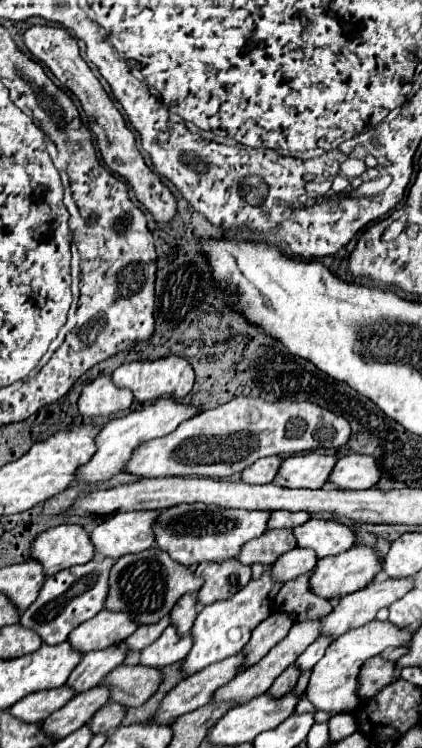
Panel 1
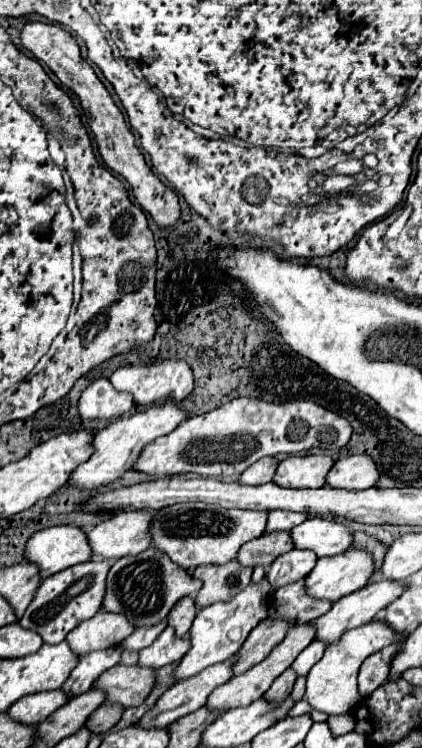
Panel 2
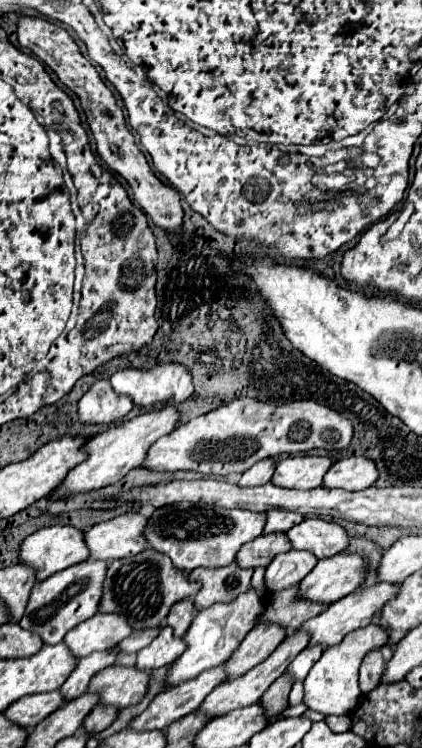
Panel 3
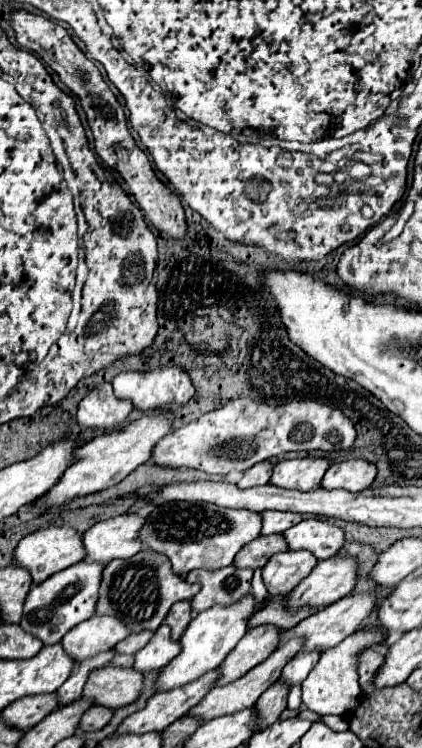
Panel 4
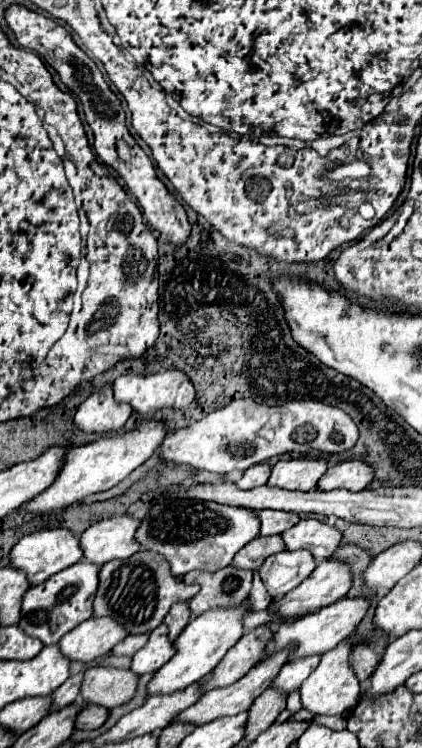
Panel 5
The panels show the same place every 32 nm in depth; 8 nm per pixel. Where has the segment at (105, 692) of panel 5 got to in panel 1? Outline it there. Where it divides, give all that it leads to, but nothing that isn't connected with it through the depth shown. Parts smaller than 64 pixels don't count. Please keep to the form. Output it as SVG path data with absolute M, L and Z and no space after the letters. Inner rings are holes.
M118 666L104 680L110 686L110 698L124 706L142 706L154 696L162 684L160 668L148 666Z

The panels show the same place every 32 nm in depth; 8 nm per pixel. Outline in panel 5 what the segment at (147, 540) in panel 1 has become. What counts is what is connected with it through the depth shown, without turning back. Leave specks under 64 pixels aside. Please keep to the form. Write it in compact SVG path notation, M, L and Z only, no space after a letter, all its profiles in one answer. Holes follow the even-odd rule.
M114 516L92 524L80 536L84 558L98 566L116 558L120 560L130 558L140 550L134 538L138 526L140 526L140 520L132 516Z

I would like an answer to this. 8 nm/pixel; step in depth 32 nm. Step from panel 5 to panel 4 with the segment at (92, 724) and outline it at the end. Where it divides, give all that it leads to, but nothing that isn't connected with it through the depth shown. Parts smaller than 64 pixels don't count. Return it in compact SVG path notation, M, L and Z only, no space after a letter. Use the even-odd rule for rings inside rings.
M92 706L88 712L84 712L82 720L80 720L80 728L84 732L94 732L94 730L102 730L110 720L112 720L114 710L106 708L106 706Z

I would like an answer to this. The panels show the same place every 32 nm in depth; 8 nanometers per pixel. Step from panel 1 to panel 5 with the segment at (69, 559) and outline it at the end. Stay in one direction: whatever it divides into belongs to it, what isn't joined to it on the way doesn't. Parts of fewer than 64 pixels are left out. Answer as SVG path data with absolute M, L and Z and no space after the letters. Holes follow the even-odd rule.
M46 528L46 530L38 530L32 532L28 536L24 536L10 552L10 562L14 568L20 568L28 574L28 580L32 586L42 584L44 580L48 580L52 574L76 564L82 558L82 548L78 538L66 530L66 528Z

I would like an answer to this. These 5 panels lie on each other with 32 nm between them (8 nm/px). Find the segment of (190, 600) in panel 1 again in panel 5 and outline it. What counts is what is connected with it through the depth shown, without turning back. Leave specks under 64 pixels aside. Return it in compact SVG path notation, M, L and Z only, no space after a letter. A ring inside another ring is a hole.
M178 602L170 608L170 612L164 618L164 624L170 628L170 640L174 642L174 638L178 638L178 634L182 634L182 630L186 628L186 624L190 622L192 614L190 614L190 606L188 602Z

